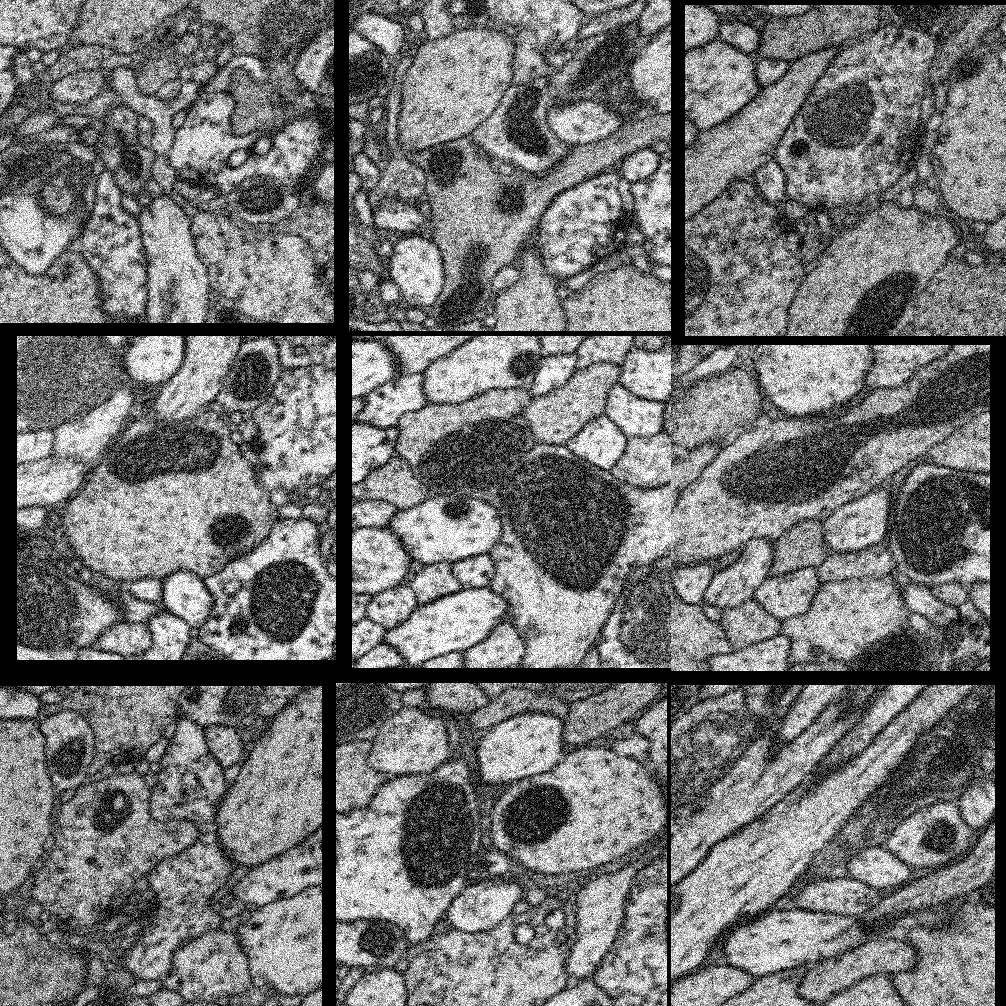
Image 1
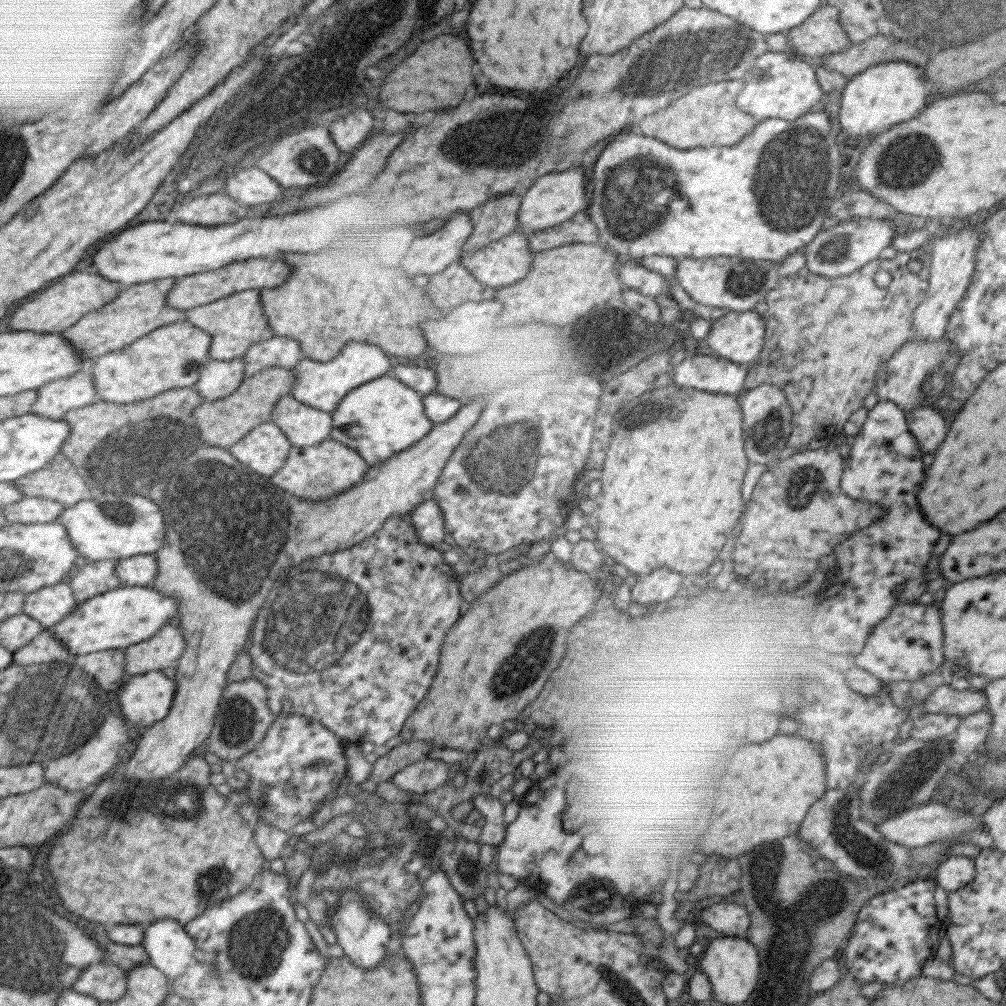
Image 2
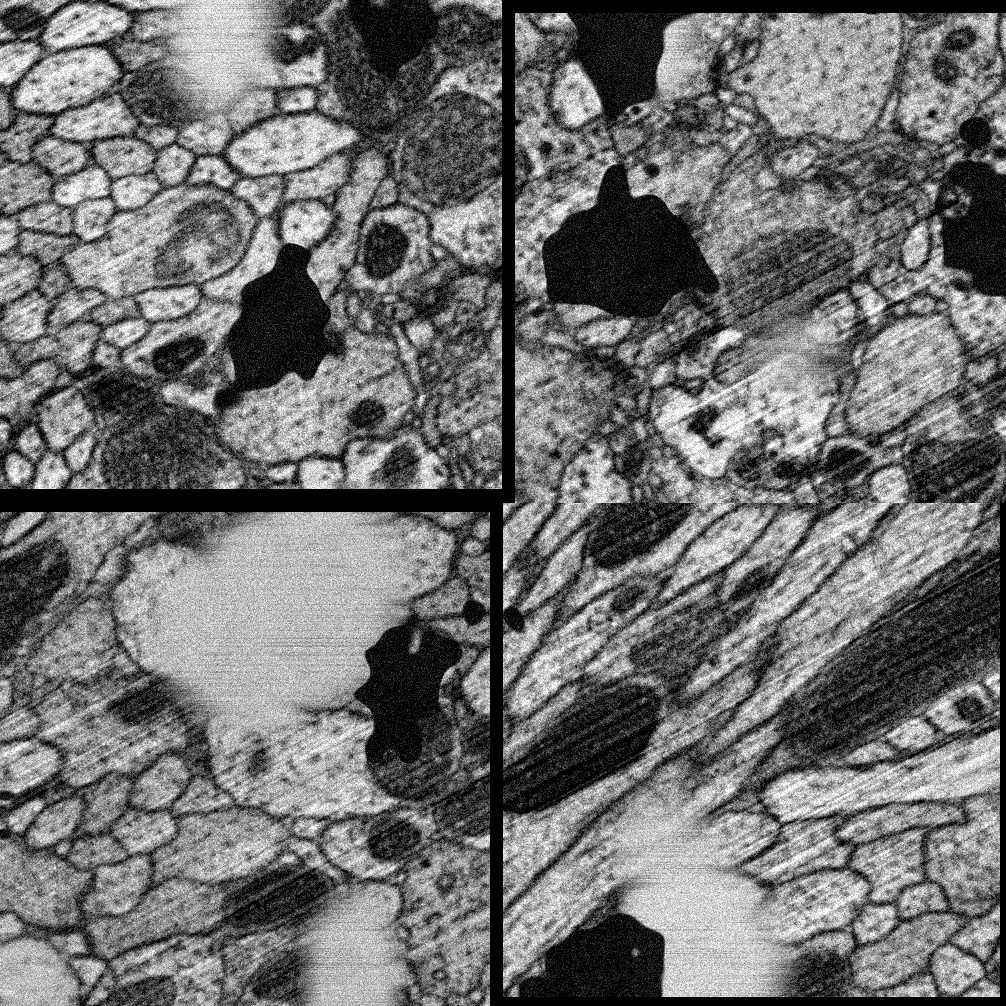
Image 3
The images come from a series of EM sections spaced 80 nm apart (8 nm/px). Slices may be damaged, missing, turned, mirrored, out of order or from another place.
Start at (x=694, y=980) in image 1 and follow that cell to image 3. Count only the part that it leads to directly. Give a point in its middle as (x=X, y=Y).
(x=735, y=837)

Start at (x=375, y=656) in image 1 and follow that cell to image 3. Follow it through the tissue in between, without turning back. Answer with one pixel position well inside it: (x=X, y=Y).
(x=212, y=169)

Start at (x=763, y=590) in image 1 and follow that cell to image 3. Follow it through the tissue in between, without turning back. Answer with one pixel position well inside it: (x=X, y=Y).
(x=138, y=832)

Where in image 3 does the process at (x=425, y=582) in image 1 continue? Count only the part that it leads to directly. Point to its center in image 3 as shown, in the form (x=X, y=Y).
(x=258, y=104)

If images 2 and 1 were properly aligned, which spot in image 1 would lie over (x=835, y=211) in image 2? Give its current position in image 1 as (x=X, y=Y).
(x=474, y=868)

